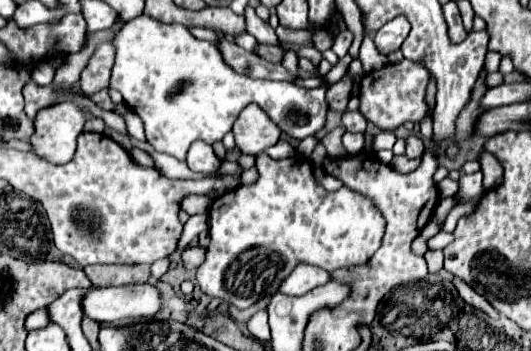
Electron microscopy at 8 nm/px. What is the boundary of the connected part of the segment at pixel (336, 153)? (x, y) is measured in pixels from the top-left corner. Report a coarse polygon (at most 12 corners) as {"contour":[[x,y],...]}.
{"contour":[[341,124],[321,140],[328,156],[349,155],[342,144]]}

